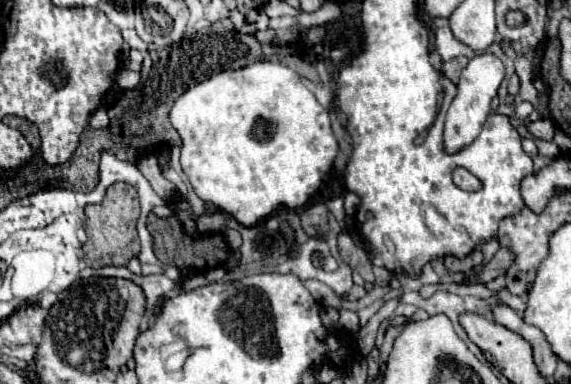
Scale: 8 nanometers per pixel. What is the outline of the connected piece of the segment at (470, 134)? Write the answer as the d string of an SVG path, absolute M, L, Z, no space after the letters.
M479 54L473 60L469 60L469 64L463 68L461 78L457 82L457 96L451 102L451 106L447 110L447 120L445 120L443 150L447 154L455 154L455 152L463 150L479 136L481 126L491 112L491 100L493 100L493 96L497 96L497 88L503 78L505 78L505 66L493 54Z

